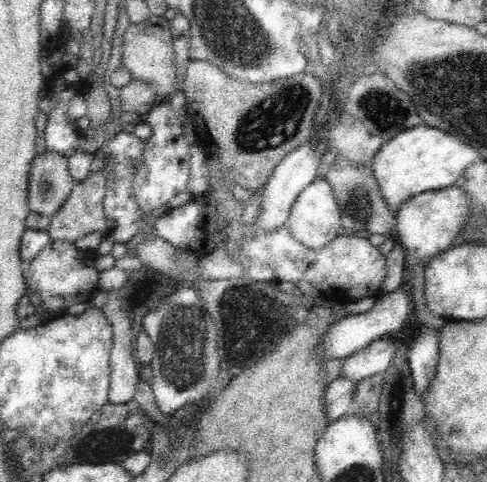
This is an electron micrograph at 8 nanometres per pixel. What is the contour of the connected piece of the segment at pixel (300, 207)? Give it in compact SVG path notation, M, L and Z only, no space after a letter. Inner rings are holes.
M315 178L295 199L285 225L291 235L304 247L319 249L326 247L342 231L341 214L331 184L325 178Z

